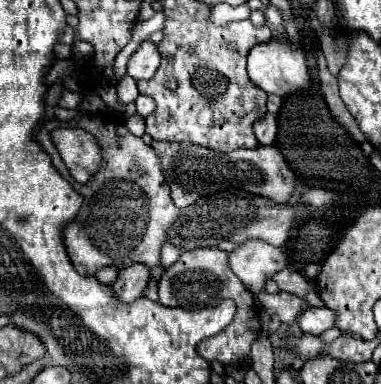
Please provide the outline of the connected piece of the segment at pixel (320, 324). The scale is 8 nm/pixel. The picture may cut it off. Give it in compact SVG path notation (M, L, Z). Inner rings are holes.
M305 307L303 313L299 315L297 319L299 327L303 333L311 333L311 335L321 335L323 331L327 331L329 327L335 325L333 321L333 311L323 307L323 309L317 309L317 307Z

